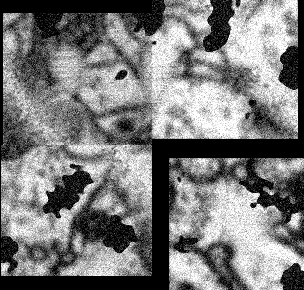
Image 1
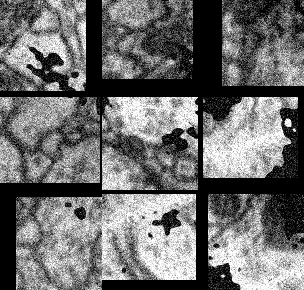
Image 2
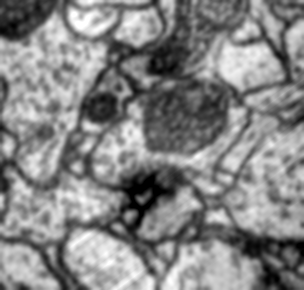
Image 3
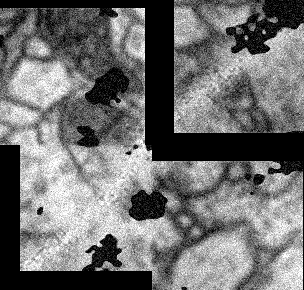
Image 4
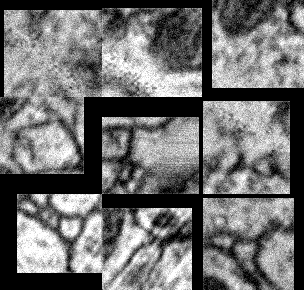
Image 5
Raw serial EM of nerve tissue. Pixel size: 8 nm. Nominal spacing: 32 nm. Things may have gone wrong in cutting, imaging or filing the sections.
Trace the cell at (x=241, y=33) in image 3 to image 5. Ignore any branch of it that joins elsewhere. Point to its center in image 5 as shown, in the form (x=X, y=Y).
(x=27, y=115)

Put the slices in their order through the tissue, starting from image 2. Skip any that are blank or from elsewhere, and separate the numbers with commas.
2, 4, 3, 1, 5

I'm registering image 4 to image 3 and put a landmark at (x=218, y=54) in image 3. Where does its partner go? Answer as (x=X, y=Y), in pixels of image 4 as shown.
(x=68, y=71)

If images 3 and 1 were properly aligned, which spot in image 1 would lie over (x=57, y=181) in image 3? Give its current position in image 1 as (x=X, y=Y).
(x=218, y=183)

